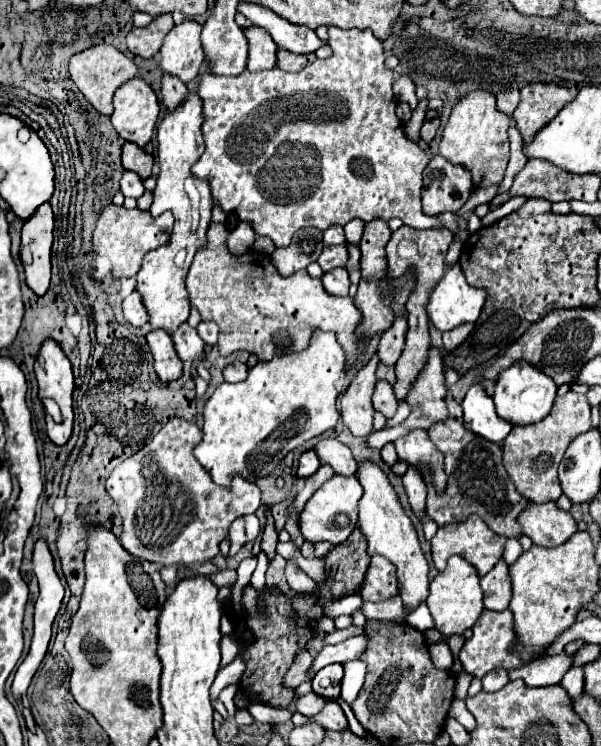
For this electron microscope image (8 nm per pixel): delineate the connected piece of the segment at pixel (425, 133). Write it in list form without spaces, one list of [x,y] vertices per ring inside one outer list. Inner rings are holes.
[[[439,119],[425,121],[423,127],[421,127],[421,139],[423,139],[425,143],[429,143],[429,141],[437,135],[437,129],[439,129]]]

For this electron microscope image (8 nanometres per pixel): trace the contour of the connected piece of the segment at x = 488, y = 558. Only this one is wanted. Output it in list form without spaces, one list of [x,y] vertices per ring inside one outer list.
[[[471,517],[471,521],[463,523],[463,525],[445,525],[439,527],[439,531],[435,533],[435,537],[431,539],[431,553],[433,553],[433,563],[437,567],[437,571],[443,571],[447,565],[447,559],[451,555],[459,555],[463,559],[467,559],[479,573],[479,577],[487,575],[503,557],[503,549],[505,549],[505,537],[499,537],[497,533],[493,533],[489,529],[489,525],[481,519],[481,517]]]

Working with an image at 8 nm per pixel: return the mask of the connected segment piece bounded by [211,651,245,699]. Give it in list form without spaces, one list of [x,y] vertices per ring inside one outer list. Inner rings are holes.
[[[239,651],[237,657],[229,665],[225,665],[225,667],[221,667],[217,671],[217,677],[215,677],[213,685],[211,685],[211,699],[217,699],[221,689],[225,689],[227,685],[239,683],[243,671],[245,671],[245,657],[243,657],[243,651]]]

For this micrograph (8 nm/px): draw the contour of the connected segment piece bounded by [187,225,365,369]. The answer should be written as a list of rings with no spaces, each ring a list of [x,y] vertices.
[[[211,225],[207,231],[207,245],[199,249],[187,277],[187,291],[191,305],[197,307],[203,321],[215,321],[219,325],[219,353],[223,357],[235,353],[235,351],[247,351],[257,355],[259,361],[271,361],[275,355],[281,355],[283,351],[301,351],[309,345],[311,335],[319,331],[333,331],[337,333],[339,343],[345,349],[347,355],[347,369],[355,367],[359,359],[365,353],[365,345],[357,337],[357,327],[361,323],[361,313],[353,305],[351,297],[339,299],[331,297],[325,289],[321,279],[313,279],[307,275],[307,271],[293,273],[291,277],[279,277],[277,269],[269,263],[269,255],[263,253],[245,253],[245,255],[231,255],[225,247],[229,231],[225,225]]]

